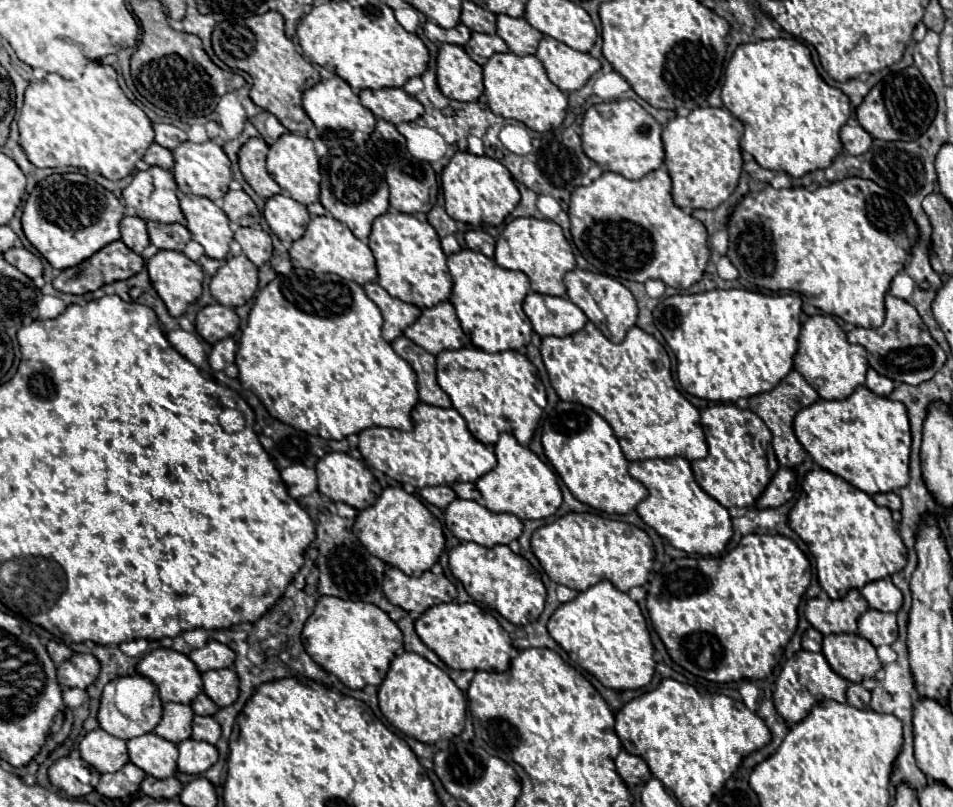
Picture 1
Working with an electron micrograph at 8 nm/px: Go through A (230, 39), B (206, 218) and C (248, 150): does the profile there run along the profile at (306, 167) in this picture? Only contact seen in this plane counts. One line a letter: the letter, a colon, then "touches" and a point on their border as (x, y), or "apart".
A: touches (295, 133)
B: apart
C: touches (269, 173)

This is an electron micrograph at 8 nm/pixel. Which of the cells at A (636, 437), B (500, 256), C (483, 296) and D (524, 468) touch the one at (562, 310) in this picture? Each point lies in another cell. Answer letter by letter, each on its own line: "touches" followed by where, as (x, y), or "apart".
A: touches (568, 334)
B: touches (548, 294)
C: touches (525, 313)
D: apart

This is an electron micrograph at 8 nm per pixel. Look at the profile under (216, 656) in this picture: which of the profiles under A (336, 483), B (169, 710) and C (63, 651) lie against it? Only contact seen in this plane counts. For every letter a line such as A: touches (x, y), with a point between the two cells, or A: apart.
A: apart
B: apart
C: apart

